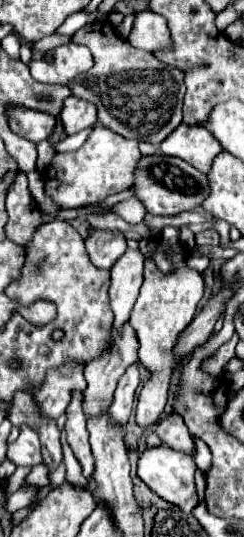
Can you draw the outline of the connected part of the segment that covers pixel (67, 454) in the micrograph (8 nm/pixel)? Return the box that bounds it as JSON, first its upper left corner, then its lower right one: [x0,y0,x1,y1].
[60,430,89,487]

